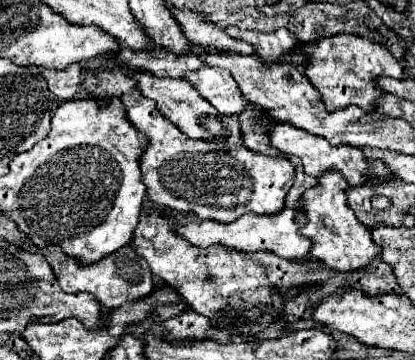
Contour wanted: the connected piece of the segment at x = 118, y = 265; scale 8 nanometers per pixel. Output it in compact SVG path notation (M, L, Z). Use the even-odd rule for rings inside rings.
M126 245L126 249L112 253L110 257L106 257L94 265L86 265L86 267L78 265L78 261L74 261L72 257L66 257L66 253L62 253L62 249L50 247L48 263L50 263L60 287L66 293L90 293L102 307L108 307L108 309L118 309L126 301L144 299L154 289L154 279L152 279L150 267L146 265L144 257L138 257L134 253L132 245Z

